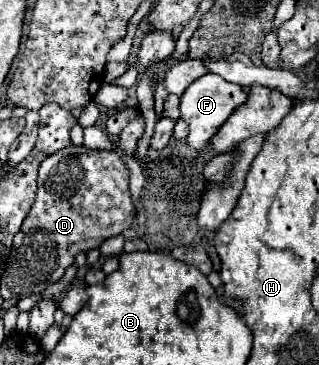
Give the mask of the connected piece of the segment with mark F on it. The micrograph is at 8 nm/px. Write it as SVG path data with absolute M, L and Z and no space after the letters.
M206 74L202 78L198 78L196 82L192 82L186 92L182 94L182 102L180 102L180 118L184 122L188 122L188 128L190 128L190 134L188 134L188 144L194 148L194 150L206 150L210 146L210 140L212 136L220 130L220 126L228 120L228 116L240 108L242 104L246 102L246 92L232 84L232 82L226 82L224 78L216 76L216 74Z

